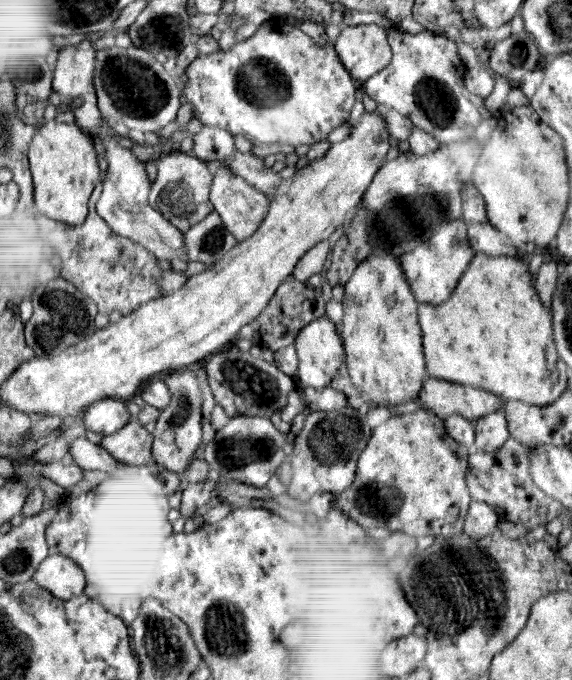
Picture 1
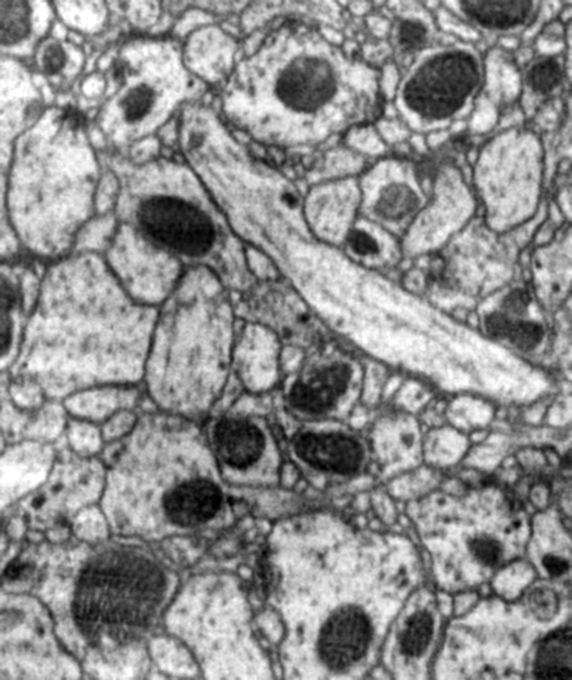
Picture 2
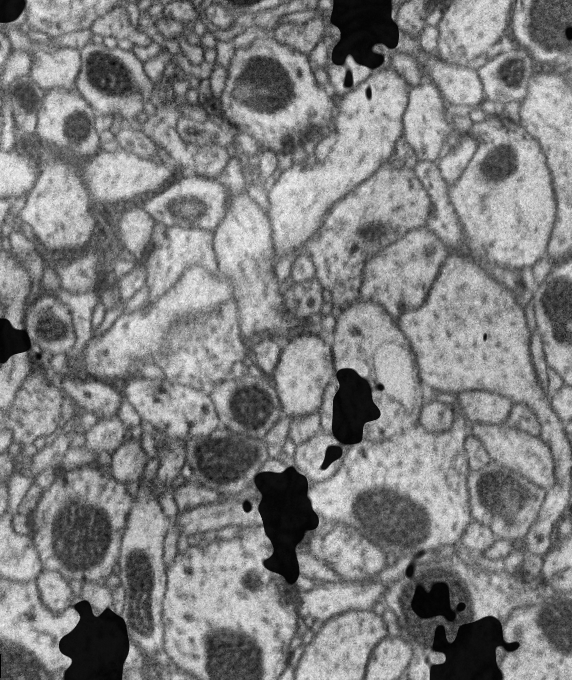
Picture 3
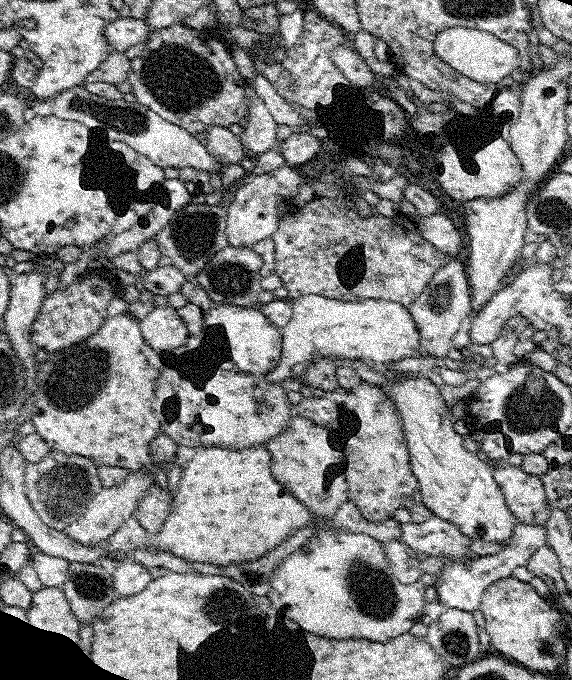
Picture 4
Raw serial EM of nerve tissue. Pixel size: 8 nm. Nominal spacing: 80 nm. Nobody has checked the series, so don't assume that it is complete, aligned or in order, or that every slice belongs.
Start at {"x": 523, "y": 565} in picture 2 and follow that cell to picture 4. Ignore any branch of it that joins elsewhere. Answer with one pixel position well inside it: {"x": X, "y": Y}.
{"x": 122, "y": 33}

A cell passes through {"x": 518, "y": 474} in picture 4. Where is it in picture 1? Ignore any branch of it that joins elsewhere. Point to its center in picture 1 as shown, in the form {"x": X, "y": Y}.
{"x": 364, "y": 50}

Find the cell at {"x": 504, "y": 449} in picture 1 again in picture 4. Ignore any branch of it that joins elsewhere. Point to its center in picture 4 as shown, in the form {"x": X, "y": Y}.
{"x": 58, "y": 488}

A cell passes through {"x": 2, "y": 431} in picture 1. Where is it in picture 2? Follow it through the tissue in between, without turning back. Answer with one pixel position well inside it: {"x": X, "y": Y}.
{"x": 564, "y": 410}

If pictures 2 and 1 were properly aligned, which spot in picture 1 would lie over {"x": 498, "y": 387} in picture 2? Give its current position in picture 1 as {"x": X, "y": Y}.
{"x": 73, "y": 387}

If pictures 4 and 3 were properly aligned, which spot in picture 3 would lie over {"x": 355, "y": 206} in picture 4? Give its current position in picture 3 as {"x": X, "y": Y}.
{"x": 136, "y": 322}

